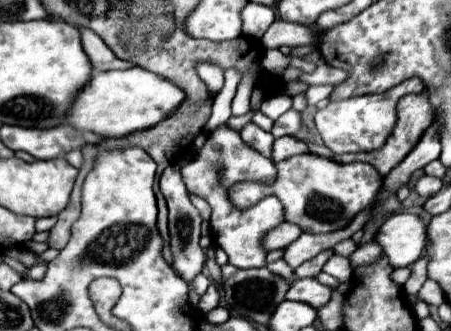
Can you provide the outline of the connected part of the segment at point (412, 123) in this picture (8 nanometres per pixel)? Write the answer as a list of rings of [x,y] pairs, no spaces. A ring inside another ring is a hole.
[[[428,93],[422,95],[406,95],[400,99],[398,103],[398,123],[394,127],[394,131],[390,133],[390,137],[386,139],[384,147],[380,147],[378,151],[370,151],[370,153],[346,153],[346,155],[336,155],[334,159],[340,163],[354,163],[354,161],[362,161],[362,163],[370,163],[374,169],[378,169],[380,175],[386,175],[390,169],[394,169],[418,143],[418,139],[422,137],[422,133],[432,125],[434,121],[434,109],[428,103]]]

